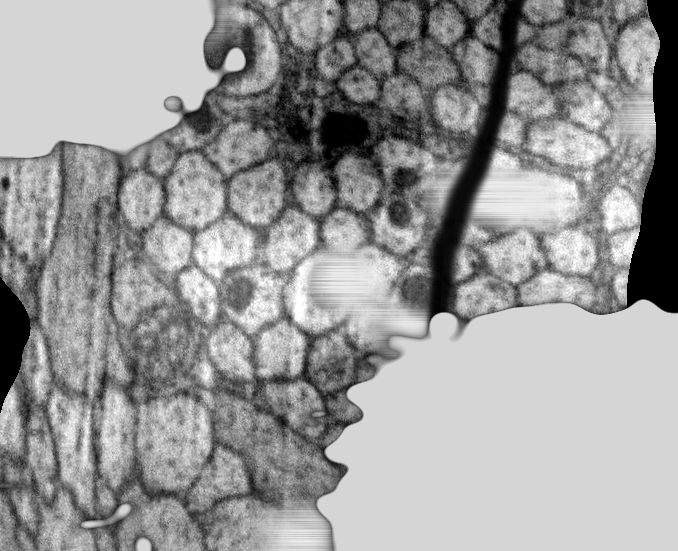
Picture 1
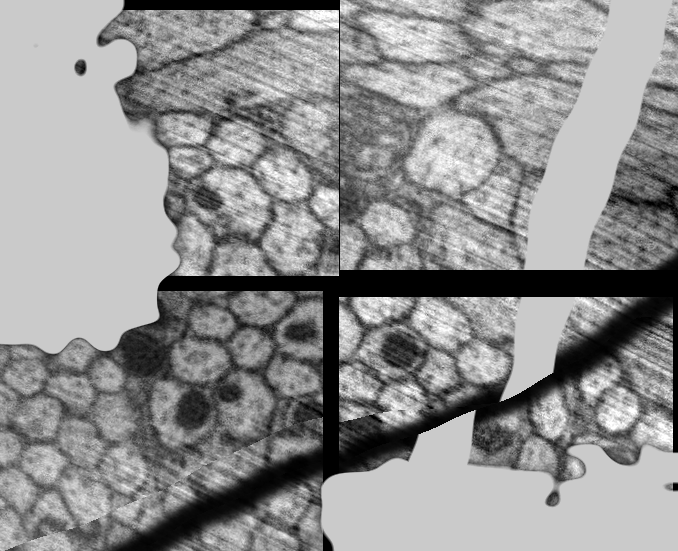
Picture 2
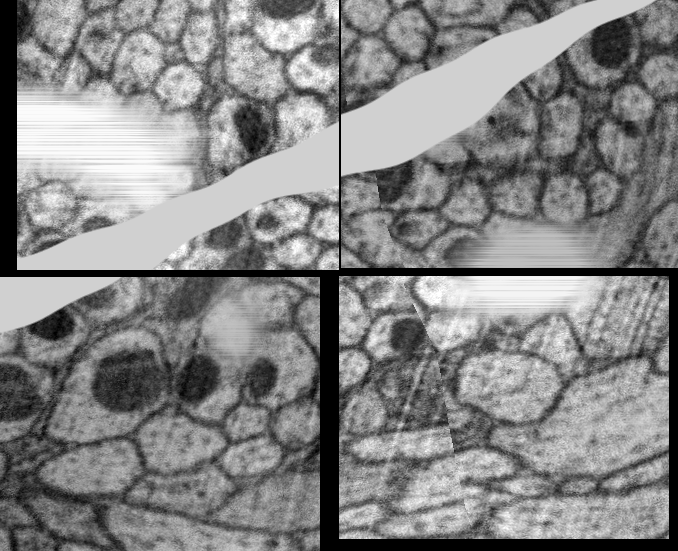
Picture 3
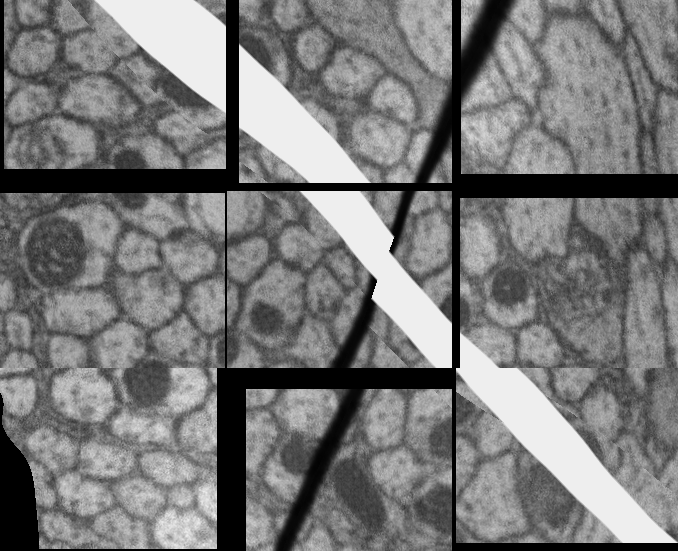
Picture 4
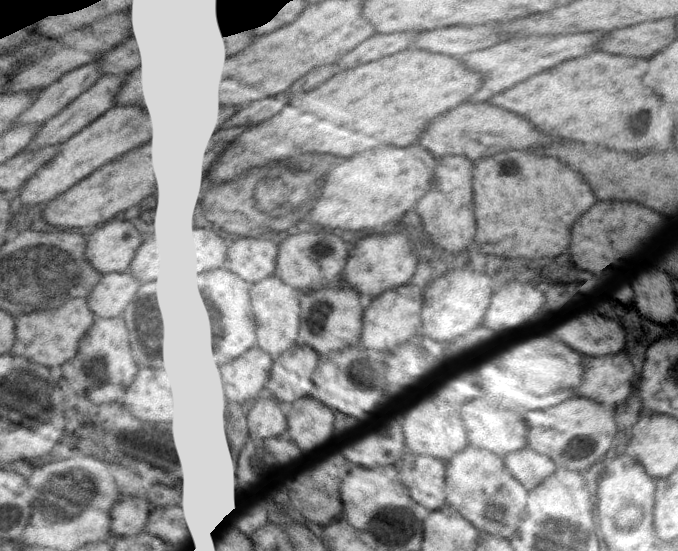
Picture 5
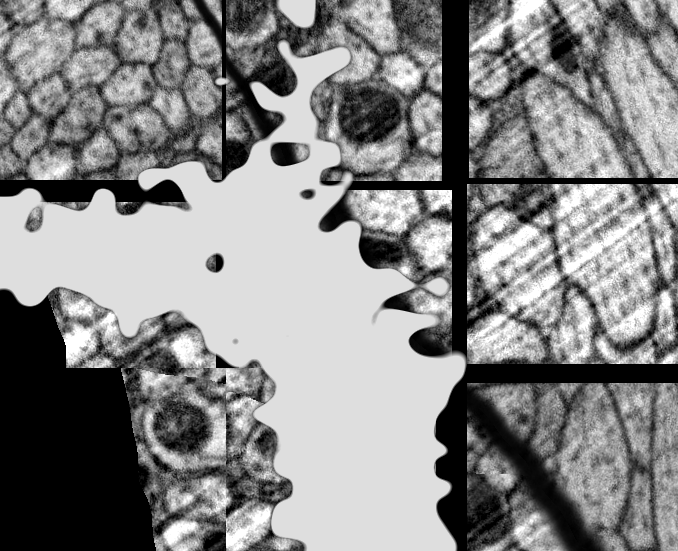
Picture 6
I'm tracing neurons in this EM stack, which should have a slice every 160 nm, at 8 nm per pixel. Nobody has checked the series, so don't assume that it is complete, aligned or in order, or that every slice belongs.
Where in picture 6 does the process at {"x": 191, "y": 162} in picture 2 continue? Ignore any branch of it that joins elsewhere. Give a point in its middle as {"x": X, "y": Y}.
{"x": 401, "y": 71}

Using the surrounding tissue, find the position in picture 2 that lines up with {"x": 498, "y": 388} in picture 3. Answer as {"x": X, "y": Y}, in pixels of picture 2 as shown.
{"x": 431, "y": 162}

